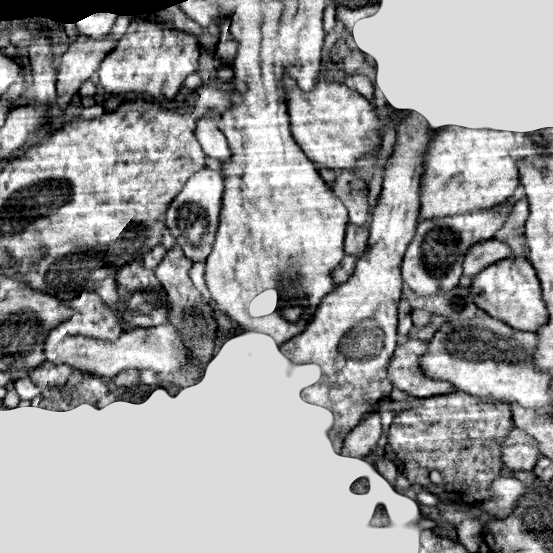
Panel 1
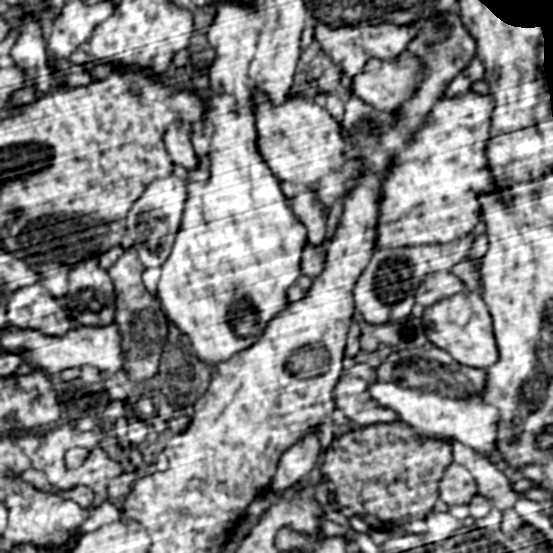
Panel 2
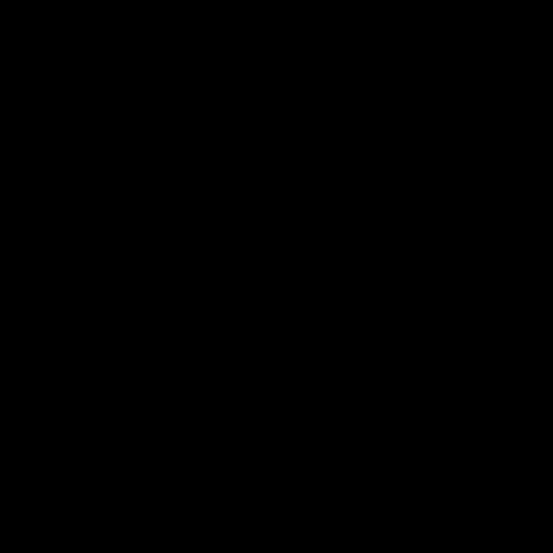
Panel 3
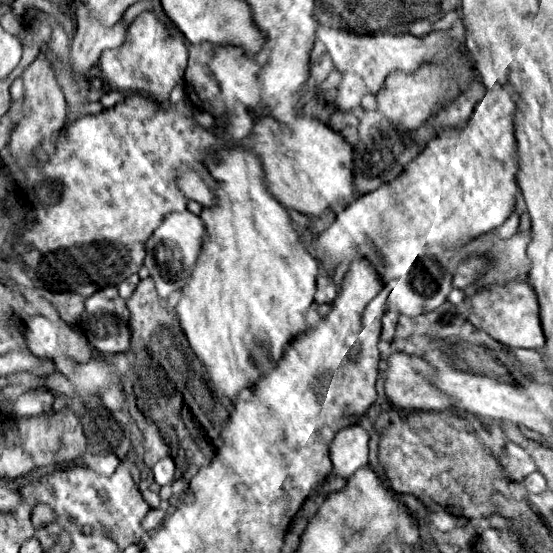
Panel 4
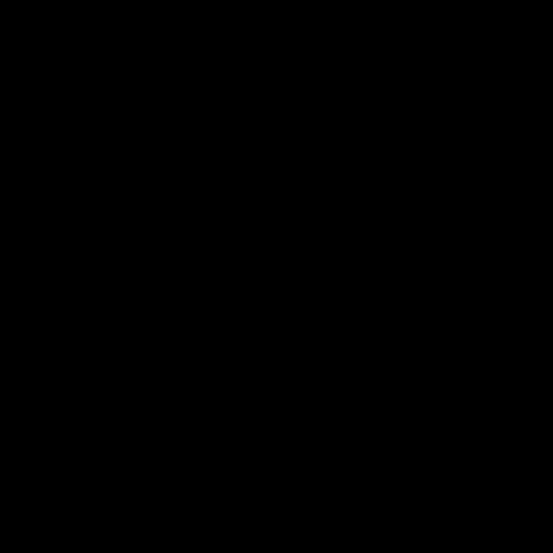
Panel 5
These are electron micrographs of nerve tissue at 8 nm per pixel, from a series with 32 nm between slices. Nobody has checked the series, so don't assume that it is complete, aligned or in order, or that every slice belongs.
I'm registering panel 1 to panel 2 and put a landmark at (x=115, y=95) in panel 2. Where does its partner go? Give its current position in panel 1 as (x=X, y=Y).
(x=129, y=124)

